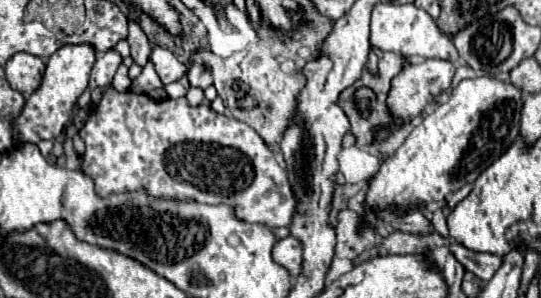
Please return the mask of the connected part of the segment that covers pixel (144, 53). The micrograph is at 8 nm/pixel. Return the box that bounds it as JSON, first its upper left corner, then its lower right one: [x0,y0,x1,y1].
[128,21,150,67]

